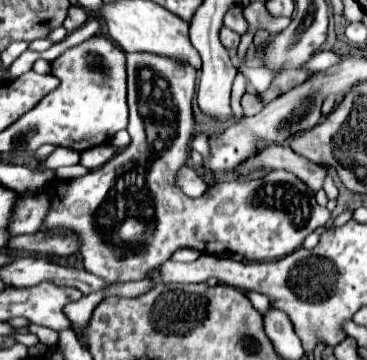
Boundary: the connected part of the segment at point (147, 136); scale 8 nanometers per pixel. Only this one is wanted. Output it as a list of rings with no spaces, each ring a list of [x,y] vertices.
[[[124,54],[128,72],[130,146],[82,178],[52,180],[40,190],[50,198],[48,218],[42,222],[40,230],[66,228],[76,234],[84,270],[106,282],[142,280],[146,270],[166,262],[178,248],[192,248],[202,254],[238,252],[248,260],[276,260],[292,254],[302,246],[308,234],[330,220],[330,212],[316,202],[314,192],[286,170],[272,170],[256,180],[218,181],[209,188],[205,198],[188,198],[174,186],[174,178],[194,136],[192,98],[196,94],[196,70],[186,66],[186,62],[174,62],[174,58],[162,58],[160,54]]]

